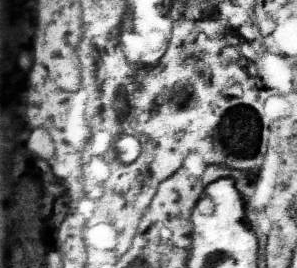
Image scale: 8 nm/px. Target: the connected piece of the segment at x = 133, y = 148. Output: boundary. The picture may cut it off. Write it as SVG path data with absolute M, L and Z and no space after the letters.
M121 135L115 143L115 149L117 149L117 157L123 161L123 163L133 163L139 153L141 153L141 143L137 137L131 137L131 135Z

